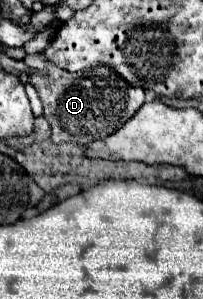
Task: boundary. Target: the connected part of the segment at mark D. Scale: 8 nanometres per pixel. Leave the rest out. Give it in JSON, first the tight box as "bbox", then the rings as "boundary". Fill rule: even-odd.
{"bbox":[29,59,145,145],"boundary":[[[45,59],[45,71],[31,71],[33,73],[29,75],[29,83],[39,93],[45,119],[49,121],[53,131],[53,143],[71,141],[77,145],[89,145],[97,139],[105,139],[111,135],[111,97],[115,97],[115,129],[123,127],[145,101],[143,89],[127,83],[109,65],[95,65],[79,73],[69,73]]]}

